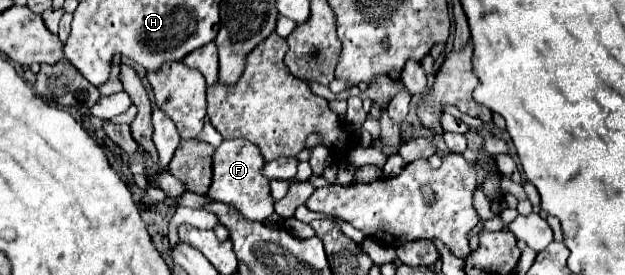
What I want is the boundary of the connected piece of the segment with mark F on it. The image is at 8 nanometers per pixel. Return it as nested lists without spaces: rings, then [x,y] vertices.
[[[223,139],[221,145],[213,153],[213,181],[209,187],[209,199],[221,201],[233,209],[237,209],[249,221],[265,221],[273,215],[273,203],[269,189],[269,179],[261,175],[261,167],[265,159],[257,145],[245,139]]]

